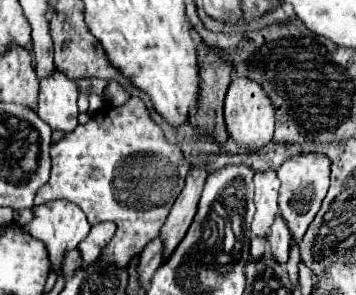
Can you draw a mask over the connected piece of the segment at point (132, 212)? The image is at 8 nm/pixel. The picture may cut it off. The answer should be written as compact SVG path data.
M131 98L119 108L93 114L87 124L51 144L51 176L37 192L35 204L65 198L87 214L91 226L113 220L117 232L101 256L127 266L147 242L159 236L189 168L179 146L171 144L151 120L145 102Z

